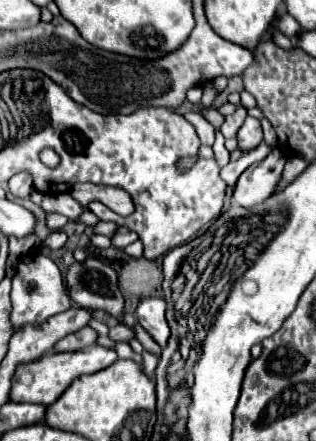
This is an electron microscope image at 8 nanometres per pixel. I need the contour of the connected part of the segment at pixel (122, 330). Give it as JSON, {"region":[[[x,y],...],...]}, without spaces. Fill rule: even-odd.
{"region":[[[126,316],[124,324],[116,324],[116,326],[112,326],[110,332],[108,332],[110,340],[114,340],[114,342],[118,342],[118,340],[126,340],[126,342],[130,342],[130,340],[134,338],[134,332],[130,330],[132,324],[136,324],[136,318],[134,318],[134,316]]]}

